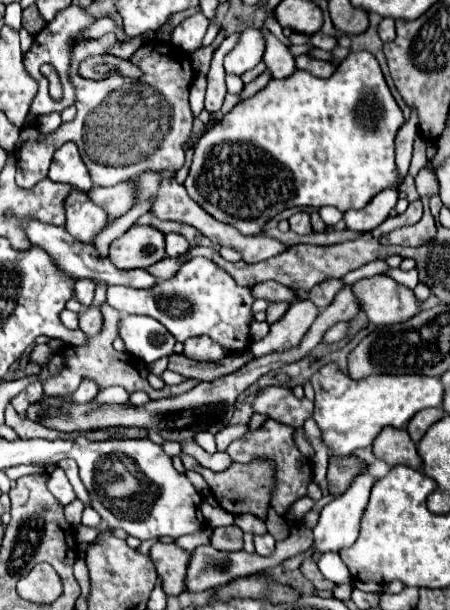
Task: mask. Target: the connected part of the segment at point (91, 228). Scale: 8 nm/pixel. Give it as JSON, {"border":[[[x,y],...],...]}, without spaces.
{"border":[[[73,190],[65,200],[67,224],[65,228],[81,242],[93,242],[93,236],[99,234],[107,224],[107,214],[103,208],[93,204],[89,196],[81,190]]]}

